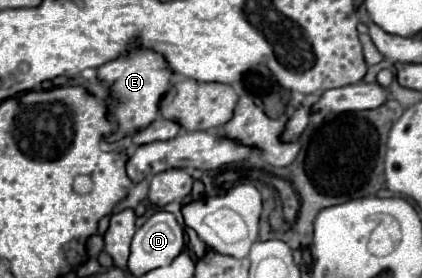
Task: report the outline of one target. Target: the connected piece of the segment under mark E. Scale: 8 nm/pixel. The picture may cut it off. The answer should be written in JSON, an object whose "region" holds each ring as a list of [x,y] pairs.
{"region":[[[135,42],[127,48],[125,56],[119,56],[97,68],[99,80],[105,80],[111,86],[111,100],[115,104],[115,112],[111,112],[111,120],[117,124],[117,130],[107,138],[109,142],[117,142],[127,134],[135,134],[137,130],[149,126],[159,112],[159,100],[165,96],[165,90],[171,86],[173,72],[169,70],[165,56],[147,48],[137,46]]]}

